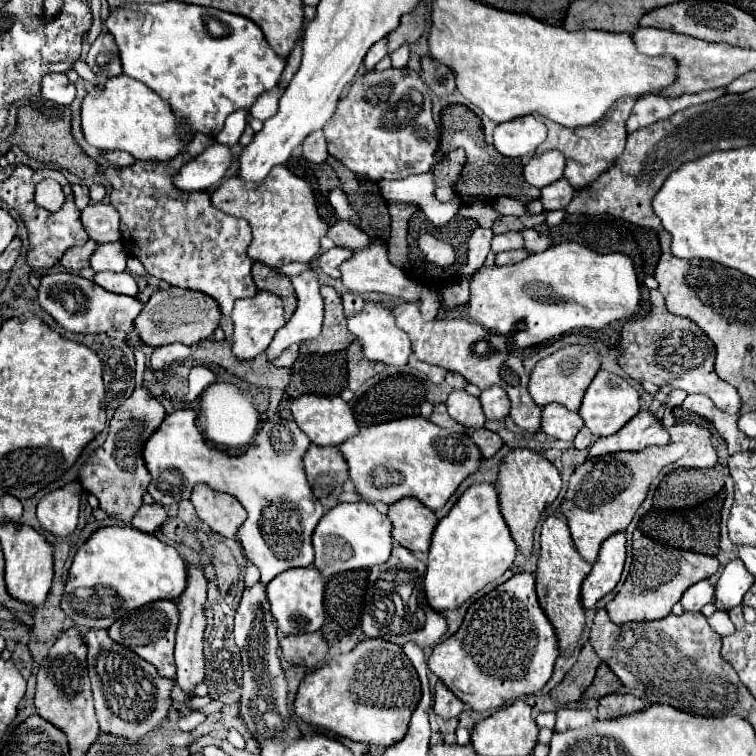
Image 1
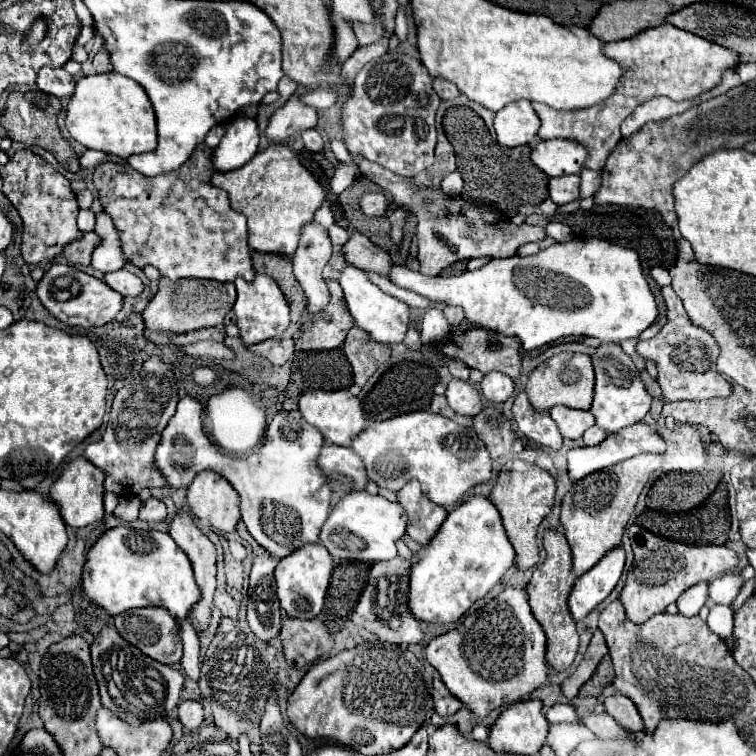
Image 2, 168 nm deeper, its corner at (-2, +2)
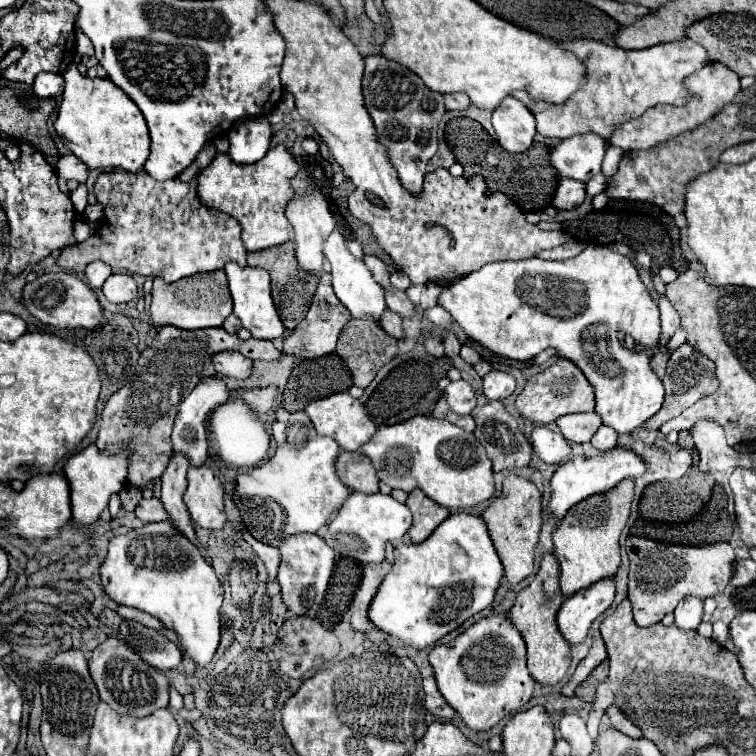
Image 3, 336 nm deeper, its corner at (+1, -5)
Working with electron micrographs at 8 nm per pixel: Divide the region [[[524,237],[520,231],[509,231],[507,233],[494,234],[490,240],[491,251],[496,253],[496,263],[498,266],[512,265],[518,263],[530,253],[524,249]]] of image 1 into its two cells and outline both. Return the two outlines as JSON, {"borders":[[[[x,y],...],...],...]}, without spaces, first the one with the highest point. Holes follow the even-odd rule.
{"borders":[[[[509,231],[507,233],[494,234],[490,240],[491,251],[498,254],[500,252],[507,252],[510,250],[517,250],[524,248],[524,237],[520,231]]],[[[517,249],[517,250],[510,250],[507,252],[500,252],[496,254],[496,263],[498,266],[506,266],[506,265],[512,265],[514,263],[518,263],[522,261],[523,259],[526,259],[526,257],[529,257],[530,253],[526,251],[526,249]]]]}

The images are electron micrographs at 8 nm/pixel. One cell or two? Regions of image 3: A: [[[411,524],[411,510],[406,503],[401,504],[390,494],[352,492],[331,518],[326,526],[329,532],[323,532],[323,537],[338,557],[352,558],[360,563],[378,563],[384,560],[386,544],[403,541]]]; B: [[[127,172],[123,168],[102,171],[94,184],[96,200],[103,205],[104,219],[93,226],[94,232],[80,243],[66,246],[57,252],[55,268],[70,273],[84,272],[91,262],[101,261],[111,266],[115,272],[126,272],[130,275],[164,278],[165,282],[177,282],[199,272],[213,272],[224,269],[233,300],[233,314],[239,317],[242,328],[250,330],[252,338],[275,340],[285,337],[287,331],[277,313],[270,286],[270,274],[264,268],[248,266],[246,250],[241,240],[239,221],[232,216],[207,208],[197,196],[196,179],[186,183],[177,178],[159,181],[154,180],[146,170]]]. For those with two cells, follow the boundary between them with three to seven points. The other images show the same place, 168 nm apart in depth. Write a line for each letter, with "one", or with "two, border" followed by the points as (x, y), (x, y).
A: one
B: two, border (246, 265), (240, 266), (236, 261), (229, 260), (224, 265), (224, 268)

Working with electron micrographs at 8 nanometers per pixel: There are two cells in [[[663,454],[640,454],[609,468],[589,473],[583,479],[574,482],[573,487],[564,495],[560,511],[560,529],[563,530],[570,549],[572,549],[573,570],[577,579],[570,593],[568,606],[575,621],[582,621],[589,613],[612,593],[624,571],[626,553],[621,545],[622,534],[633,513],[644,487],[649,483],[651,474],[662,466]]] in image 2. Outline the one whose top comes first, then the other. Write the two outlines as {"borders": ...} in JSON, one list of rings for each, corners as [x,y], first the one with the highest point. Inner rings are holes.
{"borders":[[[[640,454],[609,468],[589,473],[574,482],[564,495],[560,511],[560,529],[563,530],[572,549],[573,570],[580,577],[592,569],[608,551],[621,545],[622,534],[633,513],[651,474],[662,466],[663,454]]],[[[622,545],[611,549],[586,573],[577,577],[568,606],[575,621],[582,621],[612,593],[624,571],[626,553]]]]}

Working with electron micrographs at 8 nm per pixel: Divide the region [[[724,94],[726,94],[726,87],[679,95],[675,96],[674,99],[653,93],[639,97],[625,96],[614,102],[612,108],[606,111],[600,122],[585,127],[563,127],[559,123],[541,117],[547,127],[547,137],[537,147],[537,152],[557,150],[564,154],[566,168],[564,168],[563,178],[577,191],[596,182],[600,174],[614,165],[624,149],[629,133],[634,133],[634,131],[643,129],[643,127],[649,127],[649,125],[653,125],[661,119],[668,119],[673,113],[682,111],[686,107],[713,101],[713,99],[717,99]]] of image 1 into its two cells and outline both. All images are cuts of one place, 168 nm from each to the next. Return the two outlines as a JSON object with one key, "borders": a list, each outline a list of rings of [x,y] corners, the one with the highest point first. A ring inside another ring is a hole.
{"borders":[[[[726,87],[709,89],[700,93],[675,96],[674,99],[666,98],[660,94],[646,94],[639,96],[632,108],[630,117],[626,120],[627,133],[634,133],[643,127],[649,127],[656,121],[668,119],[673,113],[682,111],[686,107],[701,105],[713,101],[726,94]]],[[[625,96],[619,98],[611,109],[606,111],[600,122],[593,123],[591,126],[585,127],[563,127],[559,123],[541,117],[544,125],[547,127],[547,137],[538,147],[537,152],[557,150],[564,154],[566,168],[564,168],[563,178],[569,185],[580,190],[588,185],[596,182],[600,174],[607,171],[614,165],[616,159],[623,151],[628,137],[626,129],[626,120],[630,117],[632,108],[634,107],[637,96]]]]}

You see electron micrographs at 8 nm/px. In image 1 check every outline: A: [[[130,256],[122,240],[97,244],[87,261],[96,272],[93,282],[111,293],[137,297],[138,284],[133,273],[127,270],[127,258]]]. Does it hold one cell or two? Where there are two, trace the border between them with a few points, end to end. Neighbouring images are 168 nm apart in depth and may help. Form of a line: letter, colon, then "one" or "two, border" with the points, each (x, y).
A: two, border (126, 270), (99, 270), (96, 272)

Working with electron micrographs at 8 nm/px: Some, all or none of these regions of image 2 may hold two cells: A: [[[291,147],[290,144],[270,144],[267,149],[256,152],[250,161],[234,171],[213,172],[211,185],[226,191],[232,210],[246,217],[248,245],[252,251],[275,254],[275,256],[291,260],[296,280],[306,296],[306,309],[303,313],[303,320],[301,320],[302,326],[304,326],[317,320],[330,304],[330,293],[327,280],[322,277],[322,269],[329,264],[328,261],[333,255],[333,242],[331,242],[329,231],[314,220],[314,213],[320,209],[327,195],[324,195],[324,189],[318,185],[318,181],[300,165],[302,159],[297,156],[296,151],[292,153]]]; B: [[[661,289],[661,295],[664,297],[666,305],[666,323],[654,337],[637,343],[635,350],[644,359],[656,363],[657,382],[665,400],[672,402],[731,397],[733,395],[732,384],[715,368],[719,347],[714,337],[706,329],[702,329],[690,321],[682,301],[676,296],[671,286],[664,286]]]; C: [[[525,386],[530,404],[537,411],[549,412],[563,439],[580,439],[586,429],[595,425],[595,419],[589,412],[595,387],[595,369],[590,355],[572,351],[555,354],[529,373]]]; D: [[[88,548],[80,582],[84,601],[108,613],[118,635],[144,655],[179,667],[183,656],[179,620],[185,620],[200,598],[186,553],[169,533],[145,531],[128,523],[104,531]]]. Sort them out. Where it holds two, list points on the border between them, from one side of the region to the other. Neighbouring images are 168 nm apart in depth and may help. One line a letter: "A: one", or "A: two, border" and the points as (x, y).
A: two, border (313, 220), (301, 230), (297, 247), (289, 258)
B: one
C: two, border (588, 410), (555, 404), (549, 411)
D: two, border (112, 619), (124, 610), (154, 605), (163, 606), (178, 620)

